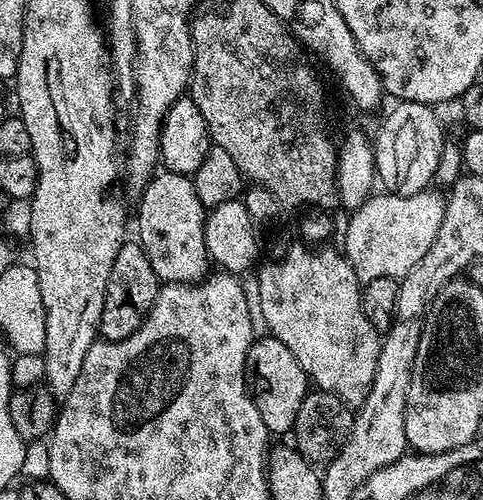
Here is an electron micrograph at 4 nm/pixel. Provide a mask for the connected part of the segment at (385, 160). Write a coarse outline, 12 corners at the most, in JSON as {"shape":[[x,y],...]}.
{"shape":[[397,101],[375,136],[380,184],[424,193],[447,134],[438,110]]}

